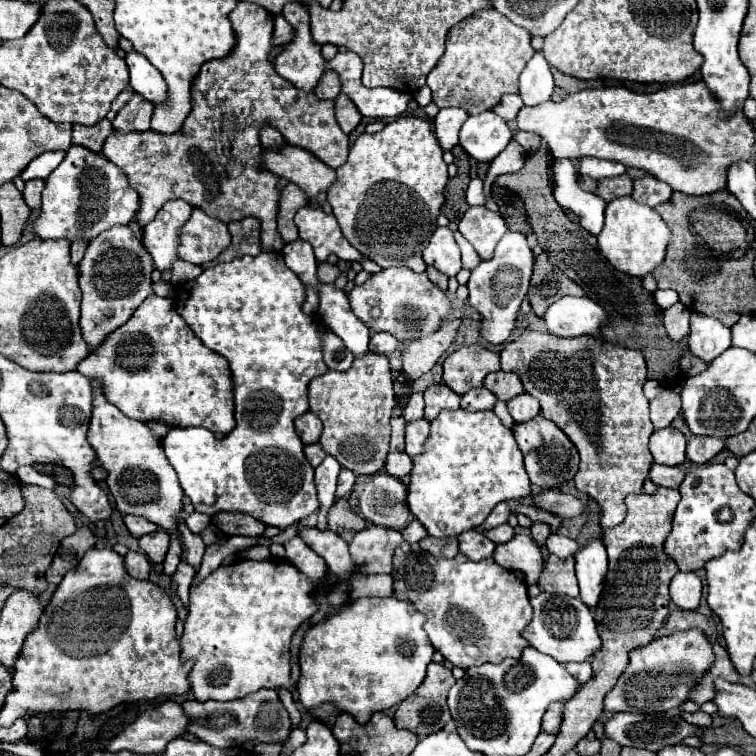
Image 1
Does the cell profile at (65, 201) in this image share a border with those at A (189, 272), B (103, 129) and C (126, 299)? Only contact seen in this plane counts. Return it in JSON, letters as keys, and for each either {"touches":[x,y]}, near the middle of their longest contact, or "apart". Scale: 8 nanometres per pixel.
{"A":"apart","B":{"touches":[86,147]},"C":{"touches":[106,230]}}

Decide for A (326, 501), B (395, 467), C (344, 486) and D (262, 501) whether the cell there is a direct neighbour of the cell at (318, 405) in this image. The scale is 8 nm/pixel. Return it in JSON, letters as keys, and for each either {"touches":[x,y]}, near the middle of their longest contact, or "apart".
{"A":{"touches":[335,459]},"B":{"touches":[385,460]},"C":{"touches":[350,470]},"D":{"touches":[308,386]}}

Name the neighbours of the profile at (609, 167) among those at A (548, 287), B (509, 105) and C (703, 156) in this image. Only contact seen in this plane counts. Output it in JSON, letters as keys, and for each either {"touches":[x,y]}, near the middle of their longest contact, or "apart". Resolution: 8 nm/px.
{"A":"apart","B":"apart","C":{"touches":[604,158]}}

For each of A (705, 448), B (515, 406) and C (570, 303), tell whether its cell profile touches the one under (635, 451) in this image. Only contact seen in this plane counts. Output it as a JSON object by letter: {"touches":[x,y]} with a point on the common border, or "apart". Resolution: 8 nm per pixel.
{"A":"apart","B":{"touches":[536,399]},"C":{"touches":[572,336]}}

